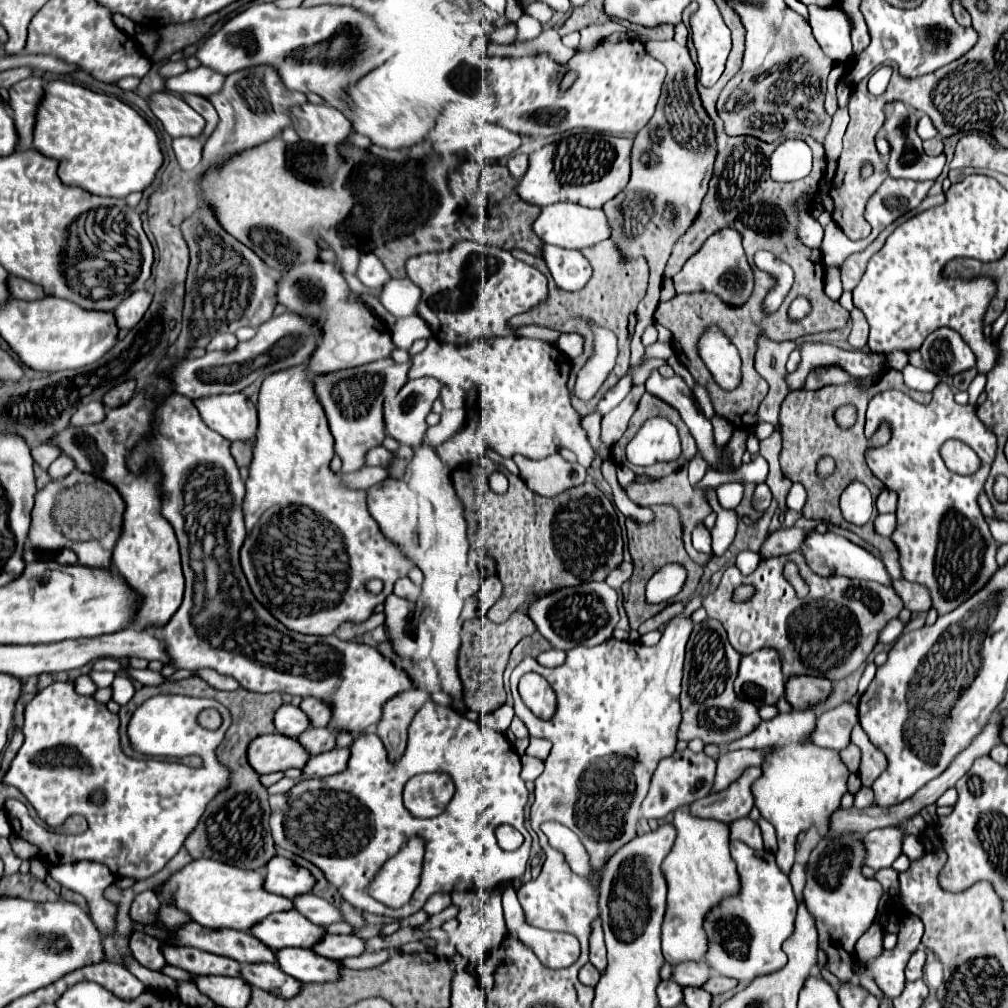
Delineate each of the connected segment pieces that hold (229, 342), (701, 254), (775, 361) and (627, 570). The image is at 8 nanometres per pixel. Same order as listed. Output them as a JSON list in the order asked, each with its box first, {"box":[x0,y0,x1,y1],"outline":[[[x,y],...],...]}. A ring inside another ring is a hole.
[{"box":[206,333,238,351],"outline":[[[220,333],[220,335],[214,335],[214,337],[212,337],[212,341],[208,343],[206,351],[222,351],[222,349],[232,349],[232,347],[236,347],[236,343],[238,343],[238,339],[236,339],[234,335],[230,335],[230,333]]]},{"box":[672,229,754,305],"outline":[[[722,229],[712,235],[712,239],[706,239],[702,243],[702,249],[698,249],[682,267],[680,273],[672,277],[676,295],[680,293],[694,293],[694,291],[710,291],[722,297],[728,305],[744,305],[752,293],[754,277],[752,269],[746,261],[744,249],[742,249],[742,237],[734,229]]]},{"box":[754,335,794,413],"outline":[[[766,335],[758,337],[754,367],[770,385],[770,391],[762,401],[758,413],[778,413],[780,401],[790,393],[786,385],[786,363],[790,351],[794,351],[794,343],[772,343]]]},{"box":[606,555,632,591],"outline":[[[626,555],[626,557],[624,557],[624,563],[618,565],[618,567],[608,575],[606,583],[608,583],[612,589],[620,591],[620,585],[622,585],[624,581],[628,581],[630,575],[632,575],[632,563],[628,561],[628,555]]]}]

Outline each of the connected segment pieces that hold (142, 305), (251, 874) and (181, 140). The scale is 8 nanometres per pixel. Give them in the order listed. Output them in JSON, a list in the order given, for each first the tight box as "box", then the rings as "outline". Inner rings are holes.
[{"box":[114,289,152,329],"outline":[[[144,289],[134,291],[128,299],[124,299],[114,311],[118,329],[132,329],[142,319],[146,309],[150,307],[150,301],[152,301],[152,295]]]},{"box":[154,859,294,931],"outline":[[[210,859],[190,861],[188,865],[172,873],[164,883],[156,885],[154,891],[162,895],[166,903],[188,913],[194,923],[210,929],[228,927],[236,931],[248,931],[270,913],[294,909],[292,901],[286,901],[286,897],[278,897],[264,889],[264,877],[258,871],[238,869]]]},{"box":[172,137,204,171],"outline":[[[178,137],[172,139],[174,155],[184,171],[196,171],[202,159],[202,147],[204,143],[198,141],[198,137]]]}]

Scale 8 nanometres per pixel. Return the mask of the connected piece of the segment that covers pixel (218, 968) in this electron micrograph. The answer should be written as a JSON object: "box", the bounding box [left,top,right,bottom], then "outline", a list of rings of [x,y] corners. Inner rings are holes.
{"box":[166,947,240,975],"outline":[[[166,947],[166,963],[180,967],[192,975],[240,975],[240,963],[228,957],[206,953],[192,947]]]}

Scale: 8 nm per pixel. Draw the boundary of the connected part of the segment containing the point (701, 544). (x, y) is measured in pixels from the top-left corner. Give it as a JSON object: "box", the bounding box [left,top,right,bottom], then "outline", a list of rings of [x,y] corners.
{"box":[692,523,712,551],"outline":[[[700,523],[700,525],[694,529],[694,533],[692,533],[694,549],[698,549],[698,551],[710,551],[710,549],[712,549],[712,547],[710,547],[710,541],[712,541],[710,531]]]}

